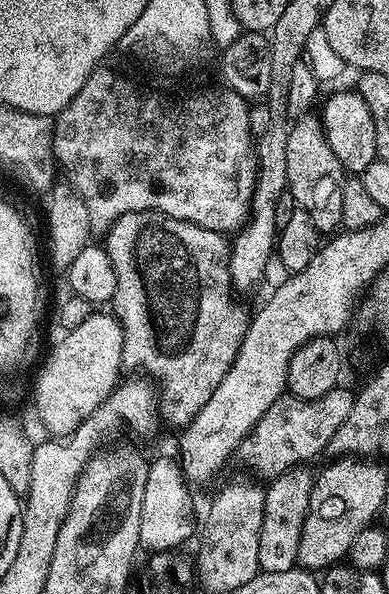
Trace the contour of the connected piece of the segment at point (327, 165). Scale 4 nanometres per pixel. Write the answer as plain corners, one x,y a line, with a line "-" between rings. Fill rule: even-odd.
316,114
300,116
294,123
287,137
287,189
293,195
294,204
302,207
307,217
311,217
317,231
336,232
341,227
343,217
343,187
347,172
339,157
331,153
331,145
327,145
325,130
321,128
320,118

